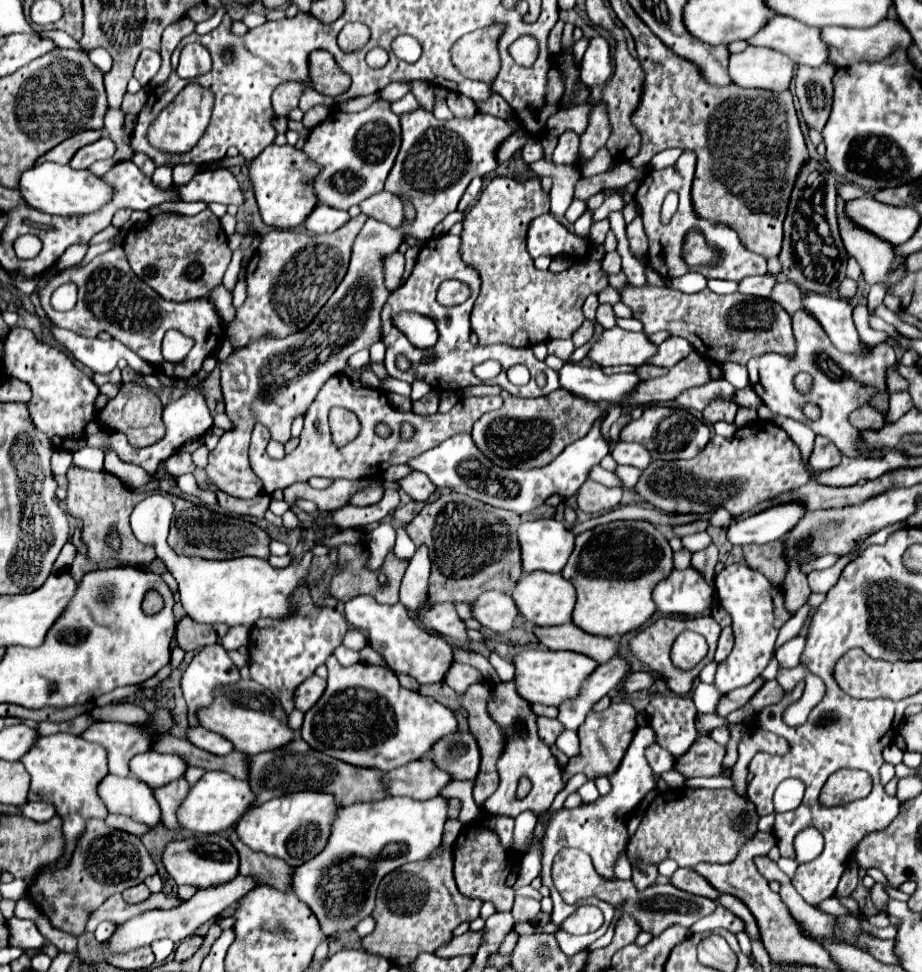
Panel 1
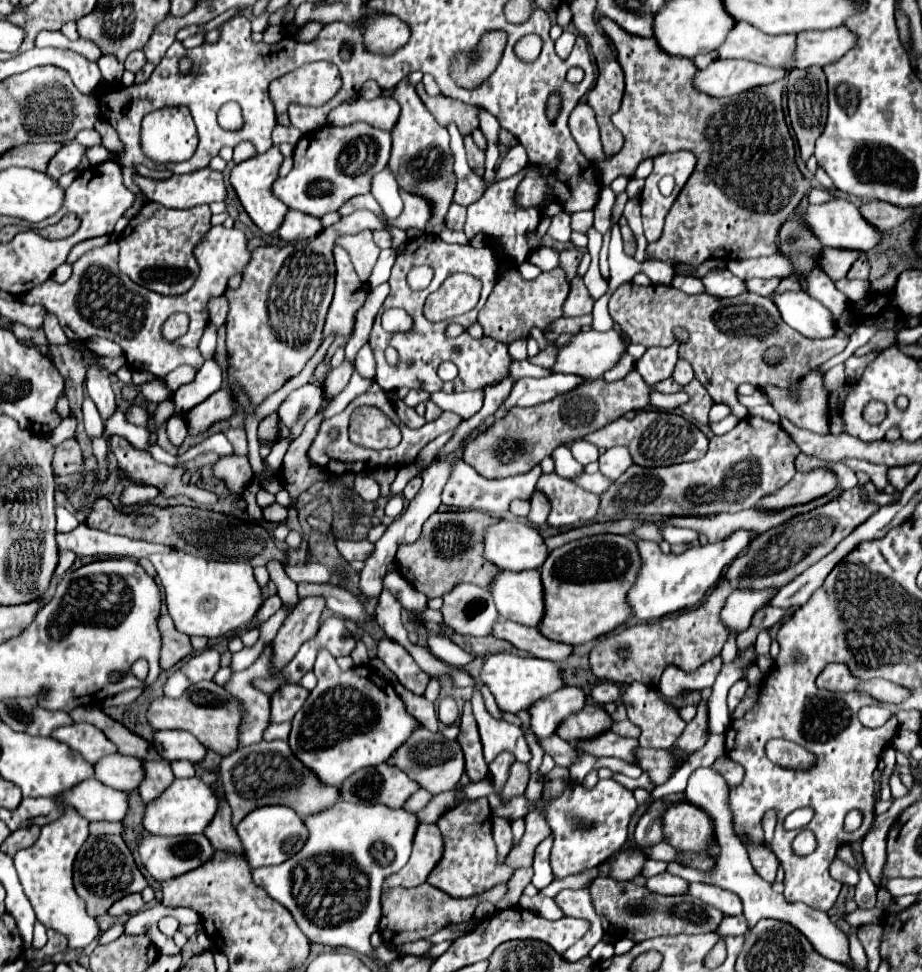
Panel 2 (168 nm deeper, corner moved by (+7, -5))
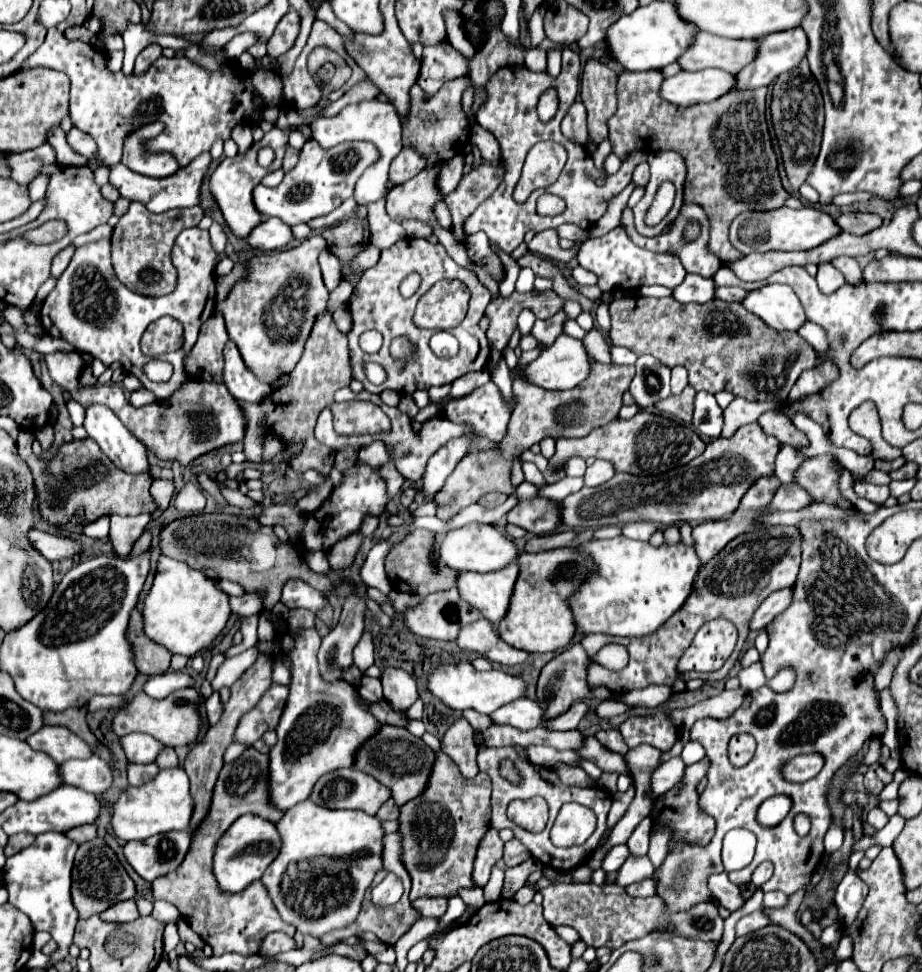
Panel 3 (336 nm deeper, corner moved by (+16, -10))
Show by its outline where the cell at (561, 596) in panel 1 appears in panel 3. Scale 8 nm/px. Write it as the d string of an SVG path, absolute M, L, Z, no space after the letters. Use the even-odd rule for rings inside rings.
M510 563L510 567L492 573L462 571L458 573L456 587L466 603L472 603L490 623L498 623L508 611L516 577L518 563Z

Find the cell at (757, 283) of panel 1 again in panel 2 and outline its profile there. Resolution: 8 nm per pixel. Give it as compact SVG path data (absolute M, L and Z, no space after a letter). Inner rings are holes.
M715 270L709 272L703 278L703 284L707 288L707 294L719 296L719 298L727 298L727 296L737 296L747 292L745 290L745 282L737 276L733 276L729 270Z

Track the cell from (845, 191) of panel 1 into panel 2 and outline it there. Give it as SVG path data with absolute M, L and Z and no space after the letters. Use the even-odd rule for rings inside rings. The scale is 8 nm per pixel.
M813 188L813 192L809 194L809 200L811 200L811 204L825 204L825 202L829 202L829 200L833 200L835 196L829 192L829 190L825 190L825 188Z

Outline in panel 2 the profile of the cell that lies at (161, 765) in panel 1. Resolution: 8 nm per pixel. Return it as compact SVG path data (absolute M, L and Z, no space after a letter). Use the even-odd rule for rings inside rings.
M111 754L95 764L95 778L105 786L131 792L145 780L145 766L141 758Z

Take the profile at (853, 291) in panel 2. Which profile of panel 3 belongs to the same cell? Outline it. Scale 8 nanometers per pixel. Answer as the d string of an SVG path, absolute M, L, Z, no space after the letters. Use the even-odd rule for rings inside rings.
M820 263L820 265L818 265L816 281L818 281L818 287L820 287L824 293L834 293L836 287L842 287L842 285L844 285L842 273L840 273L836 267L832 267L830 263Z

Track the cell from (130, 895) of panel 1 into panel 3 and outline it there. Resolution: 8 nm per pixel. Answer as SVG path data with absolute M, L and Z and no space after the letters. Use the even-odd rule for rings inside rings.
M134 899L132 901L120 901L120 903L116 903L110 909L100 913L102 921L112 921L112 923L128 923L128 921L134 921L136 917L138 917L138 911L136 911Z

